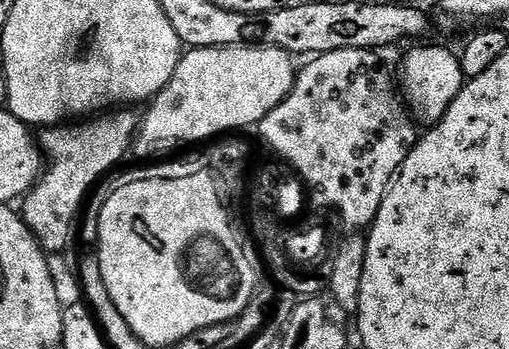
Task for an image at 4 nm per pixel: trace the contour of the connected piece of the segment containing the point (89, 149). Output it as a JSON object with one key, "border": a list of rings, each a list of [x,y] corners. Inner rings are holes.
{"border":[[[123,107],[118,111],[104,112],[94,119],[52,125],[40,132],[43,134],[38,134],[37,144],[45,168],[39,174],[39,182],[22,198],[21,216],[39,240],[44,253],[63,253],[70,247],[71,240],[76,240],[81,210],[89,194],[102,182],[99,180],[132,148],[141,117],[138,112],[131,112],[135,111]]]}

